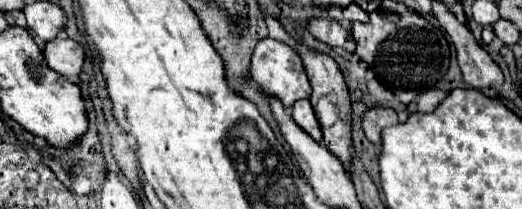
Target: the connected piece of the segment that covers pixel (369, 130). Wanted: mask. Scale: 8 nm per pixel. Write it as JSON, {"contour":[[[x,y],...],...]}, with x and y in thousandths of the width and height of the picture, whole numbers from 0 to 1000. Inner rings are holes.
{"contour":[[[716,507],[716,517],[705,517],[693,555],[693,612],[697,612],[697,641],[709,679],[724,689],[728,679],[728,632],[732,612],[739,603],[751,603],[751,593],[762,593],[762,555],[751,517],[728,517],[728,507]]]}

